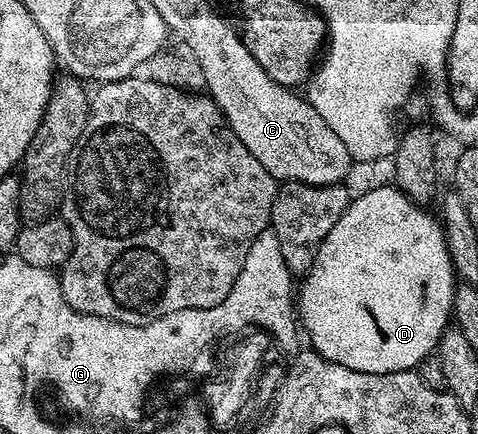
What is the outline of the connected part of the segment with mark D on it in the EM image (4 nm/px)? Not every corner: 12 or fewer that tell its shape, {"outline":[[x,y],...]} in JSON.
{"outline":[[394,185],[352,197],[297,286],[353,372],[436,353],[457,275]]}

